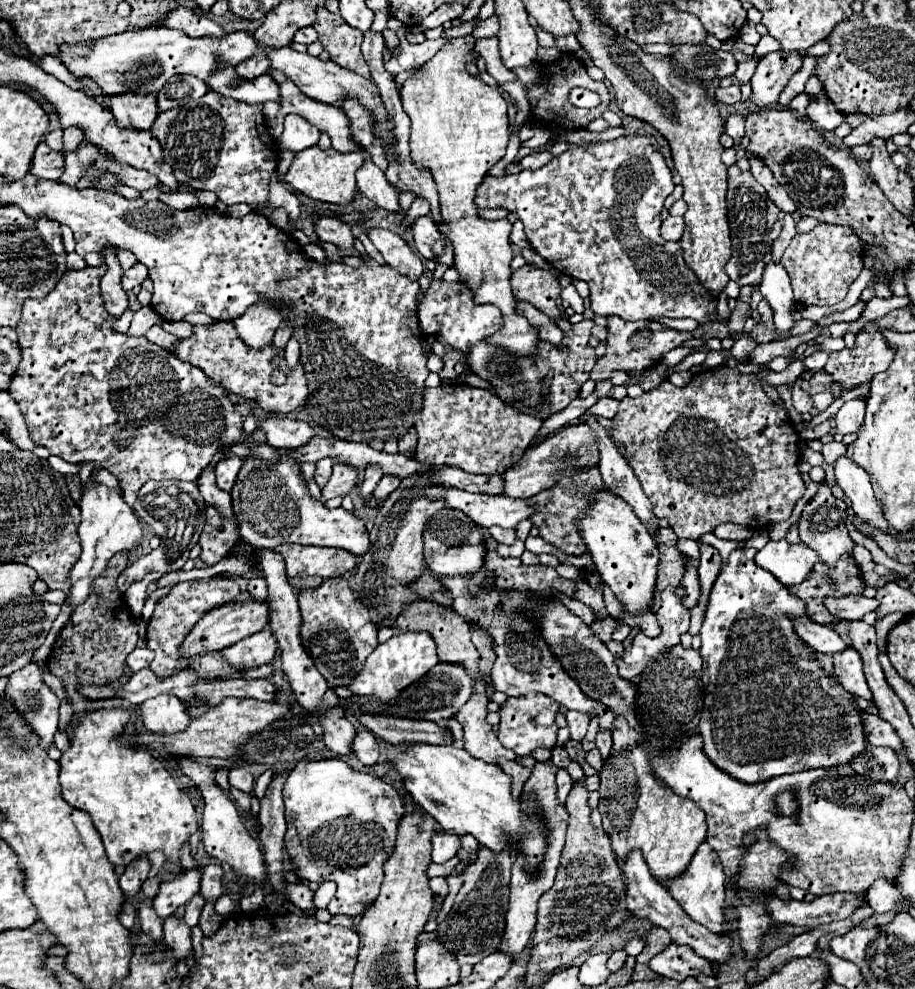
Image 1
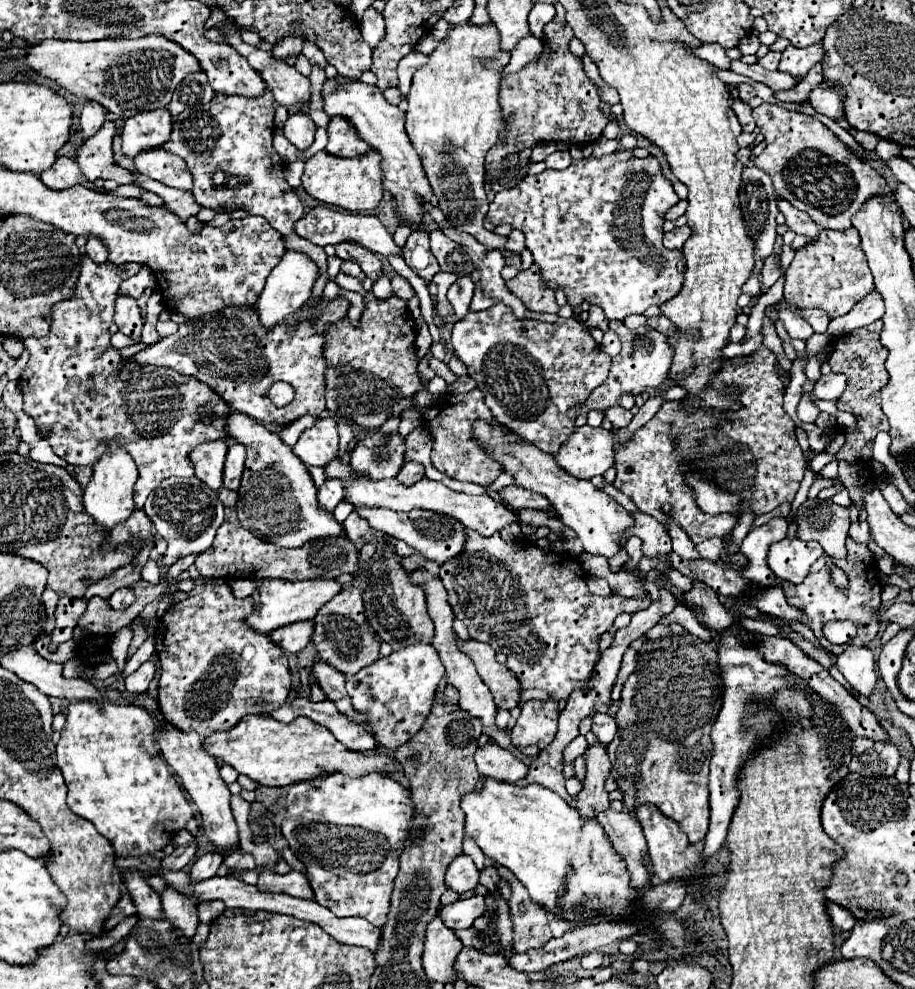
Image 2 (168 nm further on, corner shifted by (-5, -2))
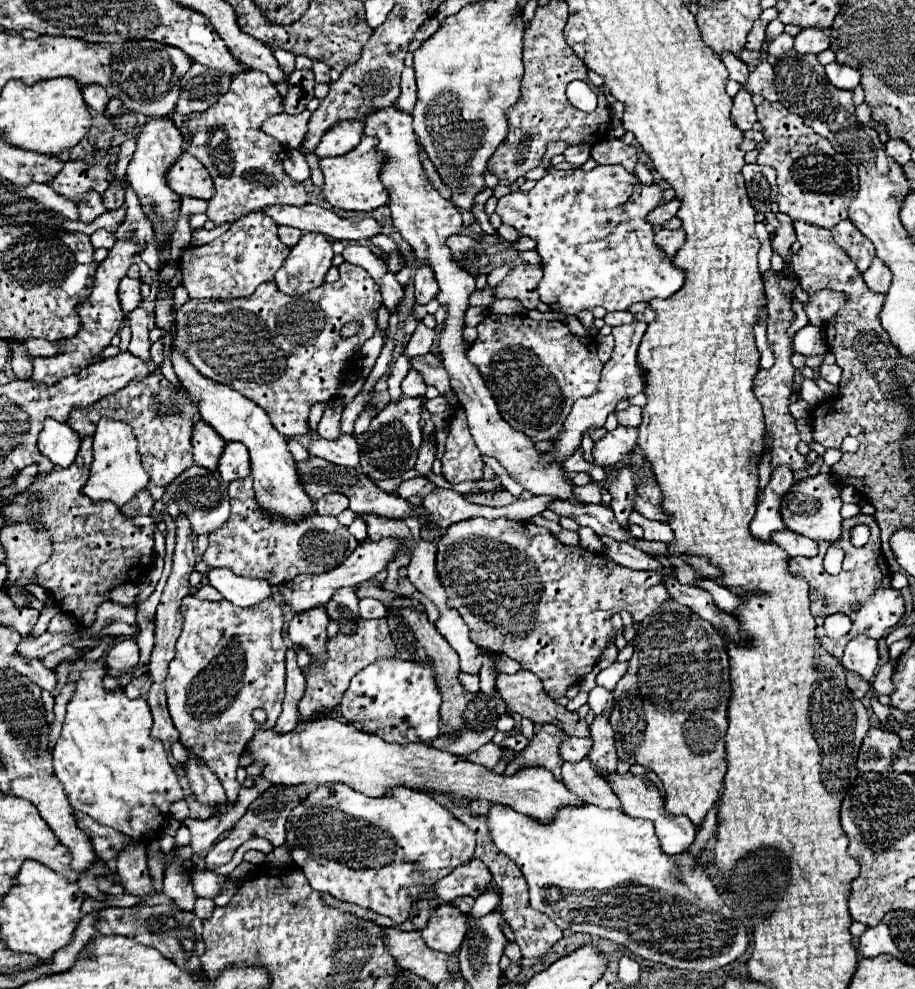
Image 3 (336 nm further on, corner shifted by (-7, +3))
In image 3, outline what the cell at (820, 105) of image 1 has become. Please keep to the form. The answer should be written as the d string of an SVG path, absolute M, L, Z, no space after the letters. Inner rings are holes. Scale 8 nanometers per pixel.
M836 62L826 64L826 76L836 88L842 88L842 90L854 90L860 84L860 72L856 68L836 64Z

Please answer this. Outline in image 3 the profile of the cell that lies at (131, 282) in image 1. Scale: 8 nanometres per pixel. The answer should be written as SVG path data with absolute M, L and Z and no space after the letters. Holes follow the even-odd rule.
M126 276L126 278L120 282L120 292L118 292L118 296L120 296L122 310L124 310L126 314L130 314L134 308L140 306L140 300L142 300L142 296L140 296L140 280L134 280L134 278L128 278L128 276Z

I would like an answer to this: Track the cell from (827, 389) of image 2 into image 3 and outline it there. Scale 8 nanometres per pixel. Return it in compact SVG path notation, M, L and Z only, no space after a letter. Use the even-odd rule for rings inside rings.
M822 364L820 366L820 376L826 380L826 382L830 382L830 384L838 384L840 382L840 368L834 364L834 366L828 366L828 364Z

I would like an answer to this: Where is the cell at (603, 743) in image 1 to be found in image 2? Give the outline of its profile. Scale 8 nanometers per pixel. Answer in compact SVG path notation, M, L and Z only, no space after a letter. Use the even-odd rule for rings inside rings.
M594 713L592 715L592 733L598 737L598 741L602 745L608 745L614 735L616 735L616 723L614 723L614 717L606 715L606 713Z

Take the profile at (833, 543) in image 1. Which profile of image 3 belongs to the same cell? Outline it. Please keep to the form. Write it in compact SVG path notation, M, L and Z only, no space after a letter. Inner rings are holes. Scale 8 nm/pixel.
M818 474L800 484L794 484L788 490L788 494L784 494L780 514L782 514L786 528L790 528L792 532L802 534L810 540L836 542L840 540L840 530L842 530L840 508L842 508L842 500L840 500L836 478L832 478L832 474Z

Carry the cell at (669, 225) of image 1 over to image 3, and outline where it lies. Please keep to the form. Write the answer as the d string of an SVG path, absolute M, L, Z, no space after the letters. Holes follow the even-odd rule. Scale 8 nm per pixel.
M660 228L654 236L654 242L656 242L656 246L660 246L660 250L664 250L668 254L668 258L672 258L680 250L680 246L684 244L684 232Z

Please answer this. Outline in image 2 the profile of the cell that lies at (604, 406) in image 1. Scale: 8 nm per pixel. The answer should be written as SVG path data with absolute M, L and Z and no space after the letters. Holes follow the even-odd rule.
M610 407L610 411L606 411L604 417L610 419L616 429L626 427L632 421L632 413L628 409L624 409L624 407Z

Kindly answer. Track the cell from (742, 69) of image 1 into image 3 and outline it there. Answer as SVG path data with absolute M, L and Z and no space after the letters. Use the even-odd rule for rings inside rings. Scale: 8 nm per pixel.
M782 32L778 38L774 38L774 40L772 40L772 44L768 46L768 50L770 50L770 54L772 54L772 56L780 58L780 56L782 56L782 54L786 54L792 46L794 46L794 38L792 38L790 34Z

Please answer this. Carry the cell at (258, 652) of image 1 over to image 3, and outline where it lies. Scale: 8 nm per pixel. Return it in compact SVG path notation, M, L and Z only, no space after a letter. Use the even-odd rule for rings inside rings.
M318 606L316 610L306 610L304 614L296 614L290 622L288 634L294 644L308 650L312 658L324 660L326 658L326 626L328 626L328 614L324 606Z

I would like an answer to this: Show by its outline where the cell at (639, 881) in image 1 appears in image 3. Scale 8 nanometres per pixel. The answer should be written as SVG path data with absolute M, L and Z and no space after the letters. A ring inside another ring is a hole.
M590 760L564 762L562 782L568 786L568 790L574 790L574 794L588 804L596 804L600 808L620 808L620 800L612 788L608 788L610 784L596 774Z

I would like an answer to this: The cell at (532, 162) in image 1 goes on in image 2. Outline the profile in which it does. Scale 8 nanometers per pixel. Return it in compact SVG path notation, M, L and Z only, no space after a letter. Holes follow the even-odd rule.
M556 151L556 153L548 155L548 157L544 159L544 163L546 163L546 167L550 167L550 169L566 169L566 167L572 163L572 157L570 157L568 151Z

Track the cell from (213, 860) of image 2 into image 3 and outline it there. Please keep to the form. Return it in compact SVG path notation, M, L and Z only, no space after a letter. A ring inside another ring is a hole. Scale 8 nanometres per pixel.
M270 786L264 794L260 794L246 810L246 814L236 822L236 826L230 830L230 834L220 840L216 846L210 848L210 852L206 854L206 868L208 870L214 870L216 866L222 866L226 862L232 860L232 854L250 838L254 836L260 836L260 838L266 838L270 840L274 846L284 846L286 842L286 832L284 832L284 824L286 824L286 818L290 816L290 812L302 802L302 798L294 792L294 788L288 788L288 786Z

